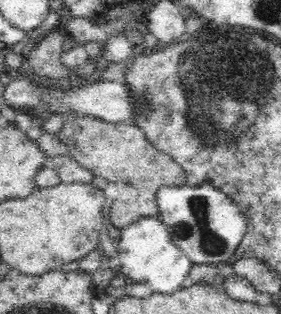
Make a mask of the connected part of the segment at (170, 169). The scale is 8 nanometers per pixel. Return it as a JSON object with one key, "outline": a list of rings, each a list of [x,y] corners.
{"outline":[[[80,116],[65,121],[57,136],[82,167],[117,186],[117,198],[108,203],[106,214],[111,228],[119,231],[142,217],[158,215],[157,191],[160,187],[181,186],[187,182],[183,167],[156,149],[133,123],[106,123],[91,116]]]}

